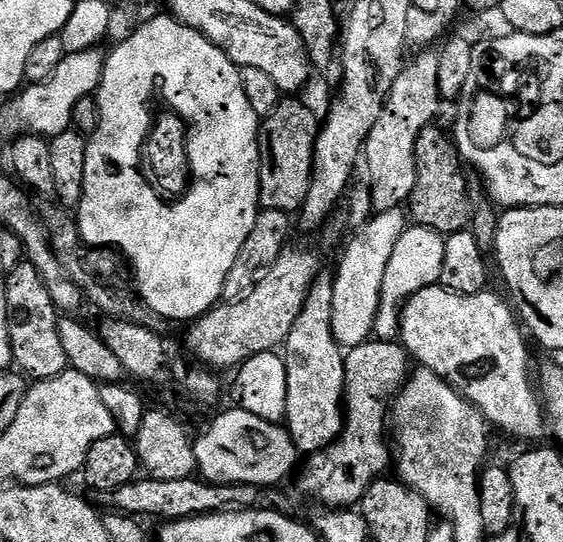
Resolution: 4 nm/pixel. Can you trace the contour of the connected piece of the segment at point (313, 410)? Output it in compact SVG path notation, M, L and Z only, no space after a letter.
M320 272L316 276L301 308L301 316L297 316L297 324L293 324L293 332L289 332L281 354L288 372L285 427L298 453L303 456L326 450L338 440L343 431L345 351L337 344L337 336L333 336L334 283L330 273Z

